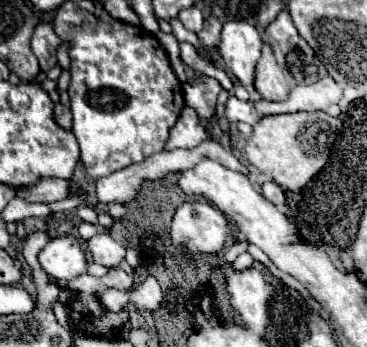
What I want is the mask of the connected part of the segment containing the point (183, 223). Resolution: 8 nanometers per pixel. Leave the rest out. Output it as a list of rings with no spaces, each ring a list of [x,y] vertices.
[[[208,201],[182,203],[174,213],[170,237],[172,243],[182,243],[188,249],[188,259],[220,253],[226,235],[228,225],[224,213]]]

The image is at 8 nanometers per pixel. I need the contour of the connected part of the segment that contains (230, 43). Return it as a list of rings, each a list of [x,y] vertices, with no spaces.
[[[246,21],[224,23],[220,55],[226,67],[238,77],[238,81],[248,87],[254,83],[254,67],[260,59],[262,37],[258,29]]]

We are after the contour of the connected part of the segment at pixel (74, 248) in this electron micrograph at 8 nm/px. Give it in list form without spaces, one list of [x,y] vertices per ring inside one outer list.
[[[54,237],[38,255],[40,265],[54,279],[74,279],[86,273],[88,257],[80,237]]]

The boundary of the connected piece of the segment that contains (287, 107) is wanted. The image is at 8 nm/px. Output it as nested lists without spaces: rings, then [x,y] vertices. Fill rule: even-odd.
[[[324,77],[314,85],[294,87],[290,97],[282,103],[274,101],[254,101],[258,117],[264,115],[280,115],[280,113],[296,113],[296,111],[320,111],[328,109],[332,103],[338,103],[342,97],[342,89],[332,77]]]

